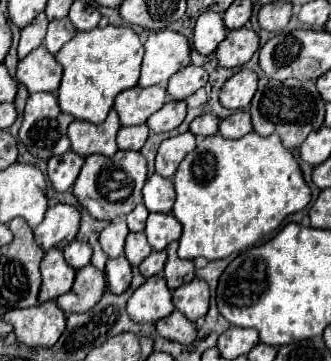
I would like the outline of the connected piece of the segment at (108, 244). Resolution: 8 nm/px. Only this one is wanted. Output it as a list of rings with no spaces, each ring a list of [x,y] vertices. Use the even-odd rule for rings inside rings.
[[[123,218],[113,220],[101,234],[99,234],[99,244],[103,248],[103,252],[109,258],[119,258],[123,254],[123,246],[125,246],[125,238],[129,234],[129,228],[125,224]]]

